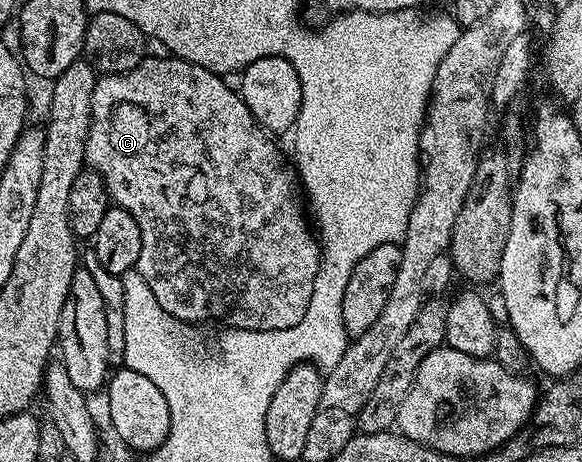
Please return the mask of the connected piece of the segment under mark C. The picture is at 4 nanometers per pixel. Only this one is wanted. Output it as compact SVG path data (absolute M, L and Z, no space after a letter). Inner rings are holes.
M172 54L160 55L146 55L139 66L126 72L105 74L98 79L93 91L93 120L89 124L89 137L85 140L85 163L103 178L110 201L116 207L127 210L127 214L139 222L143 246L139 250L135 270L143 282L151 286L151 294L155 294L155 302L163 311L190 326L202 326L213 319L226 320L224 323L228 327L239 330L287 330L287 326L295 326L295 322L301 321L303 314L307 314L307 306L311 306L311 290L315 290L315 278L323 259L318 237L309 233L309 224L305 221L306 209L303 207L298 177L290 165L289 168L285 165L273 141L276 139L257 123L251 110L247 110L240 91L234 85L232 88L224 75Z

